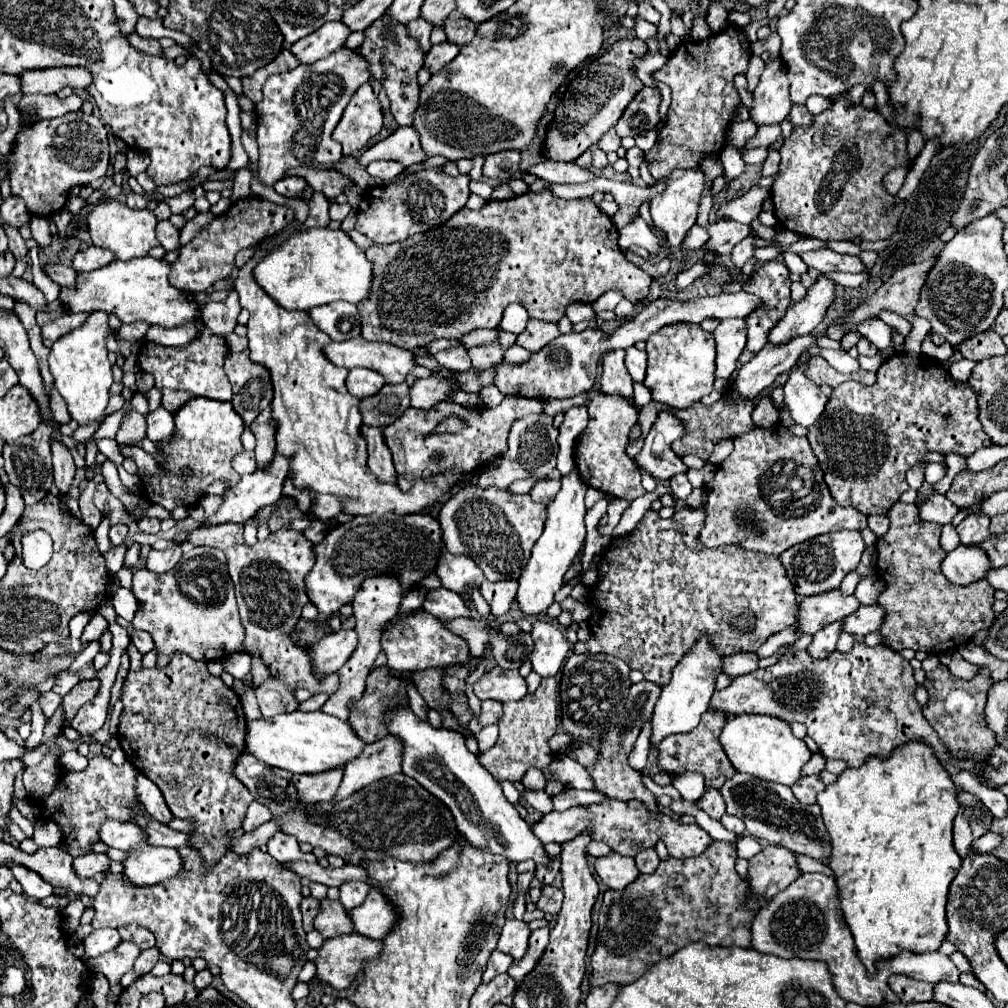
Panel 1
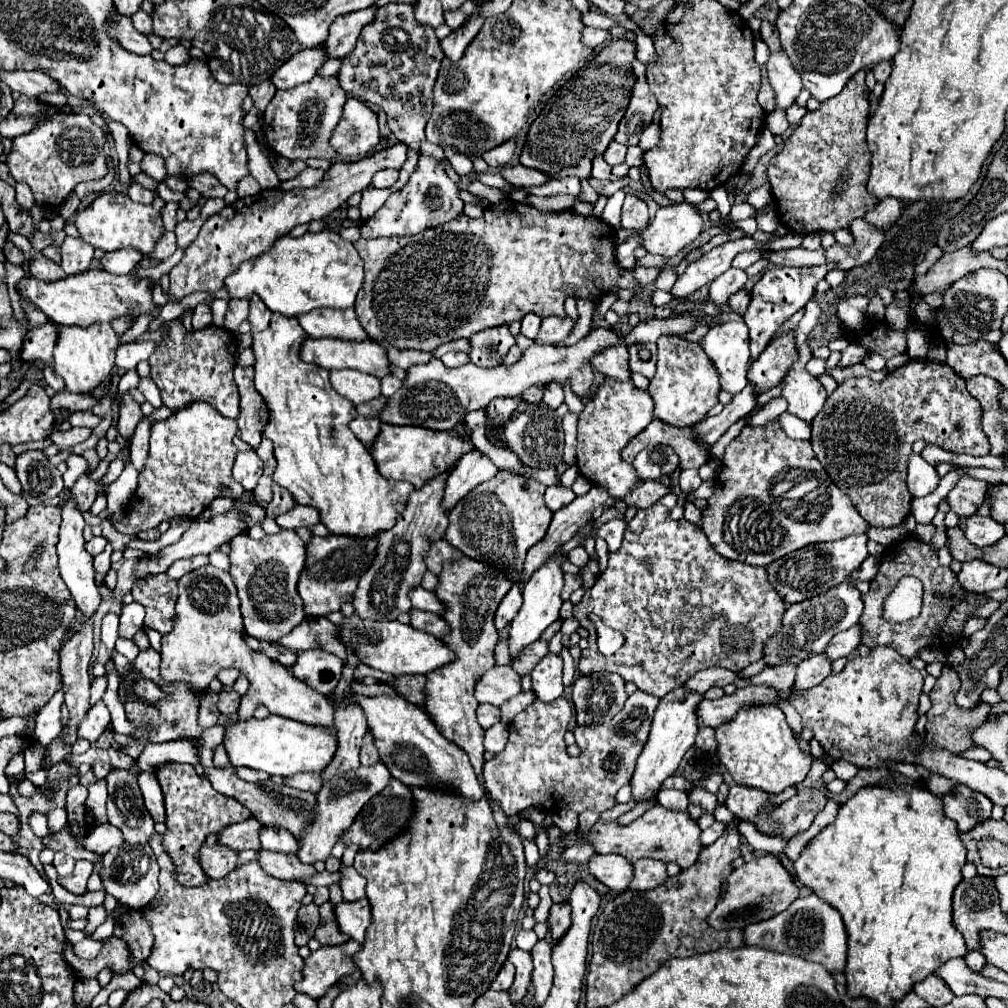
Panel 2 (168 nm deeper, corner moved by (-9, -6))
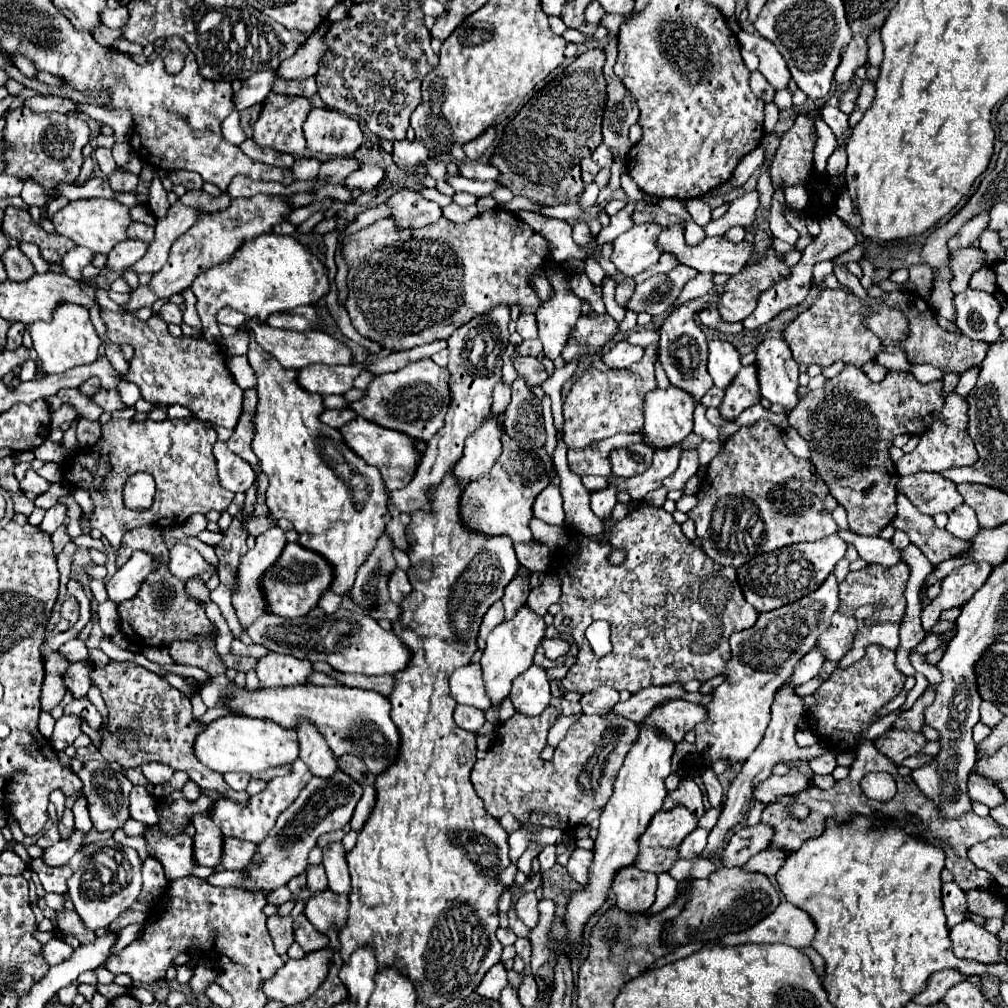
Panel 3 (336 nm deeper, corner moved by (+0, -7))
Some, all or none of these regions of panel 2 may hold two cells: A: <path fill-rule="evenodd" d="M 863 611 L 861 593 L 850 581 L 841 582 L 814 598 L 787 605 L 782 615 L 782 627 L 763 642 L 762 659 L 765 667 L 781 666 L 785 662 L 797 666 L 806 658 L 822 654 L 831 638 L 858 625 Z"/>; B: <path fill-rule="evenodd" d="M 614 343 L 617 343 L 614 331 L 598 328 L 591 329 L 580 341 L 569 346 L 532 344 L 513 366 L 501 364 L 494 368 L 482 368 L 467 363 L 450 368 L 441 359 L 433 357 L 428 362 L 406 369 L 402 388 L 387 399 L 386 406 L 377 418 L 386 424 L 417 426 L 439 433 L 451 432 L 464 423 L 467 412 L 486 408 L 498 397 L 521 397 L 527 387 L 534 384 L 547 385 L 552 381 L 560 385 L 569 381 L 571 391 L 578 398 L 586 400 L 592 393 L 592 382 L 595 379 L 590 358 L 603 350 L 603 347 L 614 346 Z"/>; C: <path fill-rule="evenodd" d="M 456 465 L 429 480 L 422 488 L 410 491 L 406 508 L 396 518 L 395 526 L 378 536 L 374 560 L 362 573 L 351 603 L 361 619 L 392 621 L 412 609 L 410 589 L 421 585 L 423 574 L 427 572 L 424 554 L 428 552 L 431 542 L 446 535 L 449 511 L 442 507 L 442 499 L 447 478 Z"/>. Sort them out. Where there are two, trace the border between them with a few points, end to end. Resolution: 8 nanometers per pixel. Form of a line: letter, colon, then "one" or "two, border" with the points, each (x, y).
A: one
B: one
C: one

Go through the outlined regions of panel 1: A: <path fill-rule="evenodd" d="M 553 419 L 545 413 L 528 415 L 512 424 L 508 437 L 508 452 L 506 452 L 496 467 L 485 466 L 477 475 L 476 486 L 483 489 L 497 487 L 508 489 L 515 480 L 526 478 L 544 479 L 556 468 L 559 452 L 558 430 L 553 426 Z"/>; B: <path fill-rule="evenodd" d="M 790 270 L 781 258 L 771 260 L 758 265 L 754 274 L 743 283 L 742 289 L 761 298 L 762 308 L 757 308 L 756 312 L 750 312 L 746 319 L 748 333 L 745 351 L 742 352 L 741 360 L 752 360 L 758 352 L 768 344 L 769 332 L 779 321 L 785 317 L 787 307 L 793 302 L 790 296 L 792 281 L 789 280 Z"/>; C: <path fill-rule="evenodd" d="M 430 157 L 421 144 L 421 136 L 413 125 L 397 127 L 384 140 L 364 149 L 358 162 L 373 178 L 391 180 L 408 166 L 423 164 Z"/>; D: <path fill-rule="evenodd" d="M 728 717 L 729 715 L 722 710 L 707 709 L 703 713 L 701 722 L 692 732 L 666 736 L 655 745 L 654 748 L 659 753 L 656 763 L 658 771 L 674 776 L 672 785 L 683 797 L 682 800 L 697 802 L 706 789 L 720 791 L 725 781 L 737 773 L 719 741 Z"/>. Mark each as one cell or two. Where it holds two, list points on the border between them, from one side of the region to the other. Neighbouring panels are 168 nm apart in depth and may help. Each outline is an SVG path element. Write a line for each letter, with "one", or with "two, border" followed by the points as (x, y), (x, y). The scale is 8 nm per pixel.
A: one
B: one
C: two, border (406, 166), (393, 159), (375, 159), (366, 167)
D: two, border (674, 776), (684, 771), (698, 772), (703, 777), (706, 788)

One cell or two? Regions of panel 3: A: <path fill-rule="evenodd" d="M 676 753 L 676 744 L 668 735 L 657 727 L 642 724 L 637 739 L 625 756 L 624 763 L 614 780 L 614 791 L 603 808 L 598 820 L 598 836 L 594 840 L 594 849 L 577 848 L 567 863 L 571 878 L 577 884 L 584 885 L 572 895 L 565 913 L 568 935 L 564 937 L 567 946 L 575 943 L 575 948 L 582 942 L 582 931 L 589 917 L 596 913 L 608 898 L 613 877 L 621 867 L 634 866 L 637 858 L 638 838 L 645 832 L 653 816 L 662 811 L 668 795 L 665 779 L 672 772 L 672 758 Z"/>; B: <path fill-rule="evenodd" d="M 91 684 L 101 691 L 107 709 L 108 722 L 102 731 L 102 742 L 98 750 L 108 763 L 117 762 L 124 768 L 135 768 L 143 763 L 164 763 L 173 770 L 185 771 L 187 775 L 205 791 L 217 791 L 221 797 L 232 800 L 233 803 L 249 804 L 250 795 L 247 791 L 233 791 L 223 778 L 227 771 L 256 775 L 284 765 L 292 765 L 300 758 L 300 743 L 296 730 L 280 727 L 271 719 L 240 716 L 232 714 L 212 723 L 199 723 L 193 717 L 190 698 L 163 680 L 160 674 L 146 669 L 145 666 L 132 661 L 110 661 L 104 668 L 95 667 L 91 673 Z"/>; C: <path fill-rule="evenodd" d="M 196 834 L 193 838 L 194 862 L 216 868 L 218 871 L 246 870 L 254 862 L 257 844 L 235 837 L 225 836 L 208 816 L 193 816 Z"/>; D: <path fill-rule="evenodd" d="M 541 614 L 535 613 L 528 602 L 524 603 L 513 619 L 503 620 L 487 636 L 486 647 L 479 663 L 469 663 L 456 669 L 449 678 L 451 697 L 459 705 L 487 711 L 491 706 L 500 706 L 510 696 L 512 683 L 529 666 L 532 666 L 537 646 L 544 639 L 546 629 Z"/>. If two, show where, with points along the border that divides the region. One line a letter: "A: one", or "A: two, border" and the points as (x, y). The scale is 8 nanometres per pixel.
A: two, border (592, 850), (593, 855), (589, 867), (588, 882), (584, 886)
B: two, border (207, 724), (193, 741), (193, 753), (210, 769), (222, 774)
C: two, border (225, 836), (221, 844), (221, 858), (216, 867)
D: two, border (480, 662), (485, 693), (492, 705)

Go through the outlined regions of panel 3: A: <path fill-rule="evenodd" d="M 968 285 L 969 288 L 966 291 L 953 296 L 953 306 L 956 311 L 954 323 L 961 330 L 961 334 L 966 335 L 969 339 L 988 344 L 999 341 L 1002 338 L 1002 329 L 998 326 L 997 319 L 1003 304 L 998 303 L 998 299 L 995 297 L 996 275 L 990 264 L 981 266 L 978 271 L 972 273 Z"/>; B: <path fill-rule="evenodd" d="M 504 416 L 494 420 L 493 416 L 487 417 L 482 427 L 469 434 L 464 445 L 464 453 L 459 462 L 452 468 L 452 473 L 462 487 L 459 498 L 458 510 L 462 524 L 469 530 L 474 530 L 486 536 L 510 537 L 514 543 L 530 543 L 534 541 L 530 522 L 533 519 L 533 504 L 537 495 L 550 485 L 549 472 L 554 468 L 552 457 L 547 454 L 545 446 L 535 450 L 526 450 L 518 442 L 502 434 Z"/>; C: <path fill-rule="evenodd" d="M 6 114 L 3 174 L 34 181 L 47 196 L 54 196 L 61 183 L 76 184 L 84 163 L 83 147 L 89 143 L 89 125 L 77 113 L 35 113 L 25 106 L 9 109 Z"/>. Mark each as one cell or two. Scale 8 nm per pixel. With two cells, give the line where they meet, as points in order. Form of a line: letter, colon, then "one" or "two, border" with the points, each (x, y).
A: two, border (969, 288), (986, 290), (994, 294)
B: two, border (501, 435), (501, 450), (490, 470), (481, 478), (476, 478), (470, 482), (463, 489)
C: one

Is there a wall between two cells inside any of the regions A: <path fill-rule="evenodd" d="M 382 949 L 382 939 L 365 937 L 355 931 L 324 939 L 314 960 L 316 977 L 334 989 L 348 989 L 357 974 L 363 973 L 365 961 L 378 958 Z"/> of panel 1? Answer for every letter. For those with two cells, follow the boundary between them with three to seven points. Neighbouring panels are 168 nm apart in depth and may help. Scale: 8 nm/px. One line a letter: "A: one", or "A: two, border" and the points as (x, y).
A: one

